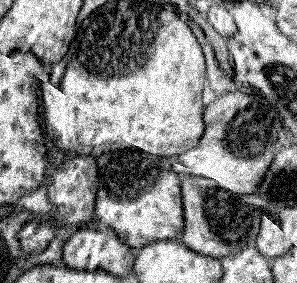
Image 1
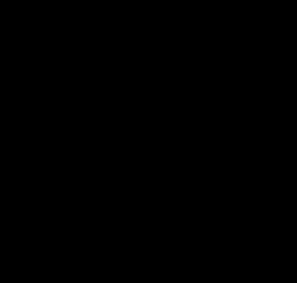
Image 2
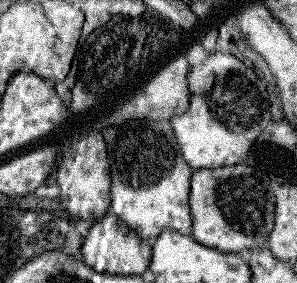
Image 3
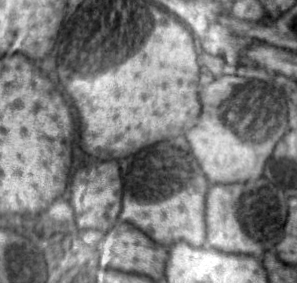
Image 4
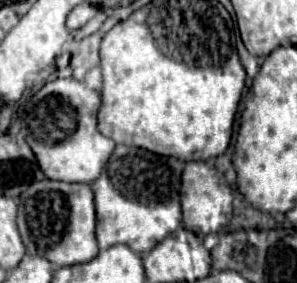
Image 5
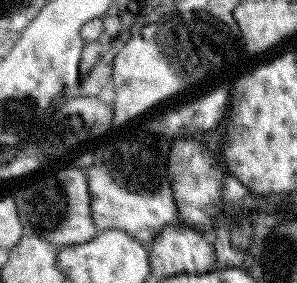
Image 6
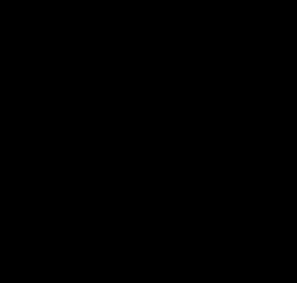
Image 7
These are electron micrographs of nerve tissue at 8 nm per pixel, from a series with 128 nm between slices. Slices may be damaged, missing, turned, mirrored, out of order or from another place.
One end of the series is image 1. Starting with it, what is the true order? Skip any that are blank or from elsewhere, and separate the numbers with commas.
1, 6, 5, 3, 4

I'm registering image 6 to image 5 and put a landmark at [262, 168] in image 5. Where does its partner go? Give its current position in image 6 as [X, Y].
[250, 150]

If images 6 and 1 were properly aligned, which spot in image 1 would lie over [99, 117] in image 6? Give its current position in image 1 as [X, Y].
[218, 115]

